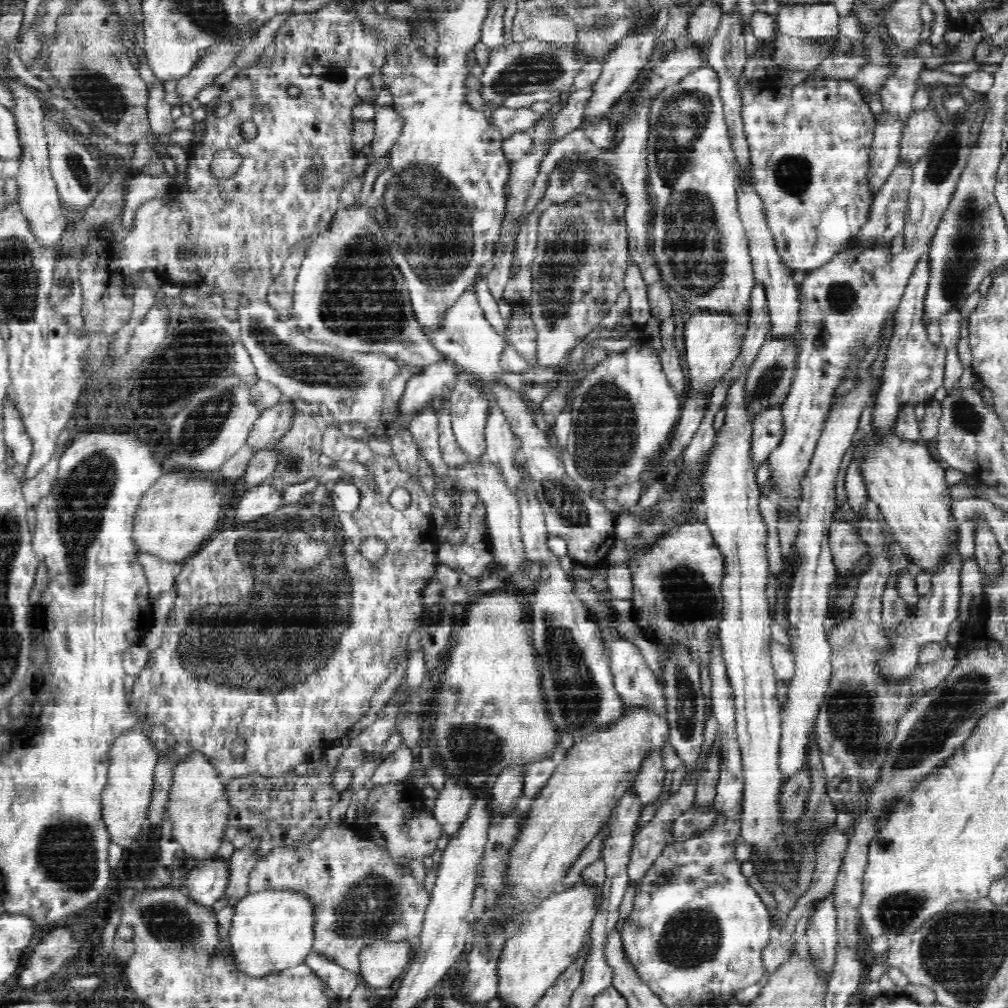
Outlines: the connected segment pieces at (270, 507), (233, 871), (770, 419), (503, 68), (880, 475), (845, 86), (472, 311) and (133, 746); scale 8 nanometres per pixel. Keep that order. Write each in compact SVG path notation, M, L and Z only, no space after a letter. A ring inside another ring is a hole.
M267 482L250 488L236 504L234 524L246 524L273 513L283 504L282 492L276 492Z
M246 849L237 850L228 859L228 882L226 882L223 895L223 898L226 898L226 908L233 909L240 900L251 894L249 891L249 874L256 863L254 857Z
M770 409L758 414L751 428L750 459L756 472L782 441L784 430L781 409Z
M540 41L514 42L511 45L504 45L490 51L489 63L481 76L483 86L481 95L485 100L501 105L503 97L517 93L529 94L551 89L567 92L572 89L574 78L584 65L571 59L570 53L562 52L562 49Z
M895 434L888 436L888 440L870 454L864 466L863 475L871 501L878 507L893 542L918 572L938 574L949 566L959 566L960 569L963 563L960 556L959 522L952 510L952 504L956 501L949 496L951 487L945 480L946 471L947 467L942 462L932 458L924 441L901 442Z
M828 78L814 82L814 84L798 84L798 86L781 85L774 90L765 90L762 86L747 84L741 89L742 108L740 115L742 115L743 132L746 135L746 144L750 147L750 186L760 201L762 201L762 208L764 218L767 223L767 229L770 230L770 236L774 239L774 248L780 257L782 264L790 269L790 272L805 272L816 270L830 262L837 254L842 254L850 247L853 237L858 234L860 228L868 220L868 212L870 204L872 204L872 197L868 185L866 185L866 173L870 166L870 147L875 135L875 128L878 119L876 115L870 110L870 106L864 101L858 86L852 82L852 79L838 79Z
M470 288L456 299L456 302L444 312L441 322L428 332L434 346L445 354L447 358L457 362L462 368L469 372L488 378L490 374L502 374L504 371L498 367L498 356L507 344L502 335L496 333L494 328L484 317L484 311L478 305L475 289Z
M131 728L122 733L111 746L106 770L106 786L101 794L101 815L110 842L129 847L143 830L147 810L152 800L154 771L157 763L156 749L150 745L142 729Z

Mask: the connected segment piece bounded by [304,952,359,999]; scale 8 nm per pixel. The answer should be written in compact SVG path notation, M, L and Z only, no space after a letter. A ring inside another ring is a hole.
M314 952L305 956L304 964L324 982L328 993L333 998L348 999L352 990L358 986L358 974L350 973L336 962L316 955Z

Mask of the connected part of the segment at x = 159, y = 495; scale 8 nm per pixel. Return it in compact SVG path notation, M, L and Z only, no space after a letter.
M163 473L140 500L132 524L132 543L137 555L146 554L165 562L181 564L213 535L222 512L222 498L214 477Z

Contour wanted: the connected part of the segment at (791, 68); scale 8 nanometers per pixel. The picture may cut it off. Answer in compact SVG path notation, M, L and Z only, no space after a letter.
M777 33L774 36L774 49L771 52L772 65L788 72L804 72L818 66L825 59L822 57L824 52L826 49L823 46Z

